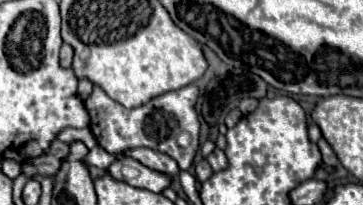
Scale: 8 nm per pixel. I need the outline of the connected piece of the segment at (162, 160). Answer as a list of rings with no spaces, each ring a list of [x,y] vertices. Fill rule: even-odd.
[[[136,148],[136,150],[128,150],[128,156],[136,158],[144,166],[148,166],[148,168],[160,172],[160,174],[166,174],[166,176],[172,176],[172,178],[180,174],[176,160],[172,160],[168,154],[162,154],[162,152],[150,150],[150,148]]]

